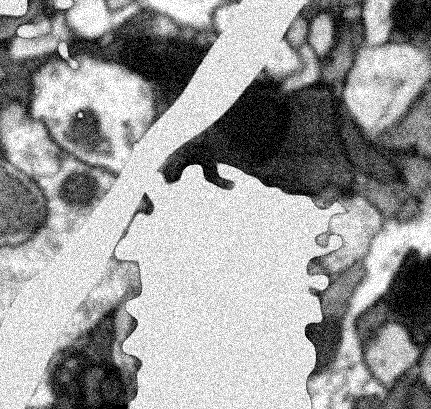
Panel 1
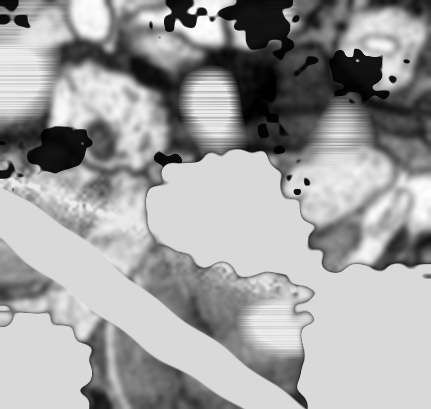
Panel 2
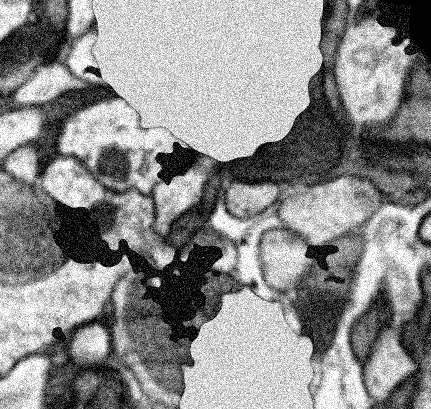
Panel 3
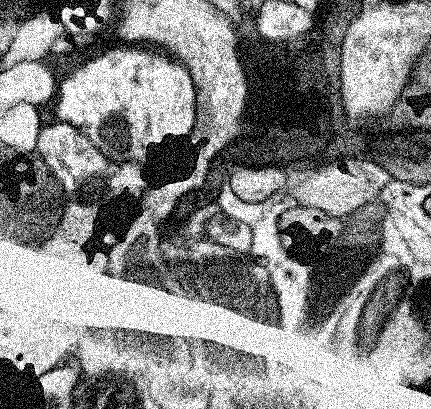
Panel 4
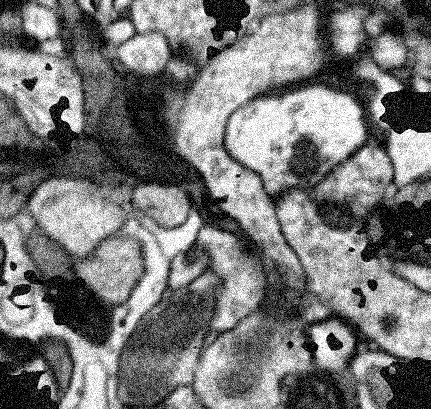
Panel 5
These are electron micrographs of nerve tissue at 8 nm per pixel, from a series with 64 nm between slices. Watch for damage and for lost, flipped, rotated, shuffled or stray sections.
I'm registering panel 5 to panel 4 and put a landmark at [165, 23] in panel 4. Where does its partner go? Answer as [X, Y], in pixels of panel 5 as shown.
[269, 66]

